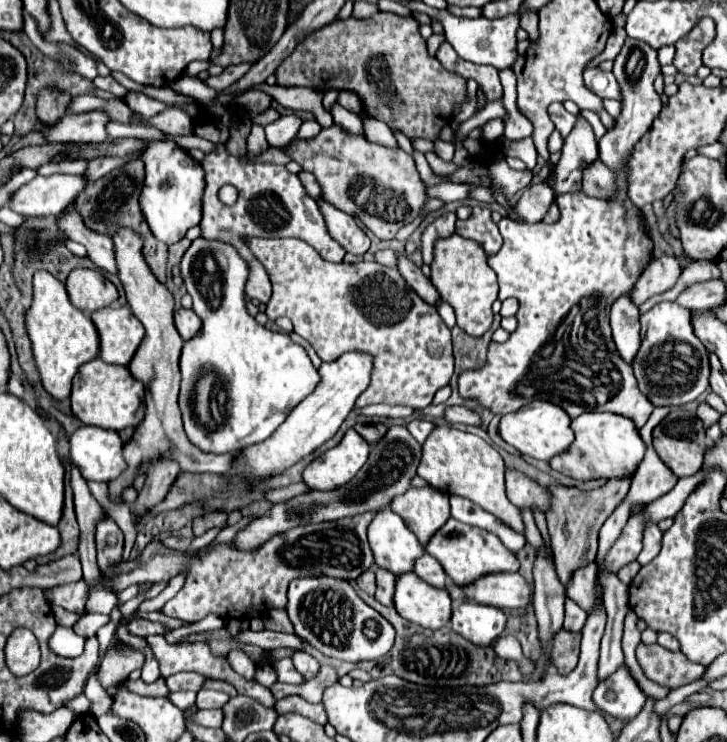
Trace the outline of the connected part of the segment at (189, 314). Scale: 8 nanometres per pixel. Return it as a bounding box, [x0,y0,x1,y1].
[173,307,201,341]

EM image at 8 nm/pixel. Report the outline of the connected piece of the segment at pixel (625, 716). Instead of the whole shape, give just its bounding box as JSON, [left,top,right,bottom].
[593,665,647,721]

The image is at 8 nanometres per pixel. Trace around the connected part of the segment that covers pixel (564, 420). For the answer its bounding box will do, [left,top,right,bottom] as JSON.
[499,399,575,461]

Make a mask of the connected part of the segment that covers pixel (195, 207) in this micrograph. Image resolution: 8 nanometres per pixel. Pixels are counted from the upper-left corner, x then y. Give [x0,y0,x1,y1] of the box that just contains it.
[139,141,205,245]

